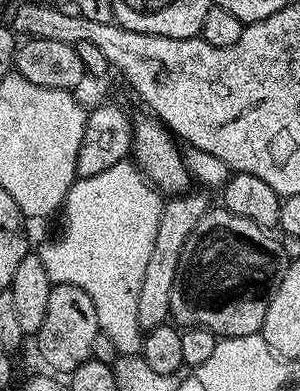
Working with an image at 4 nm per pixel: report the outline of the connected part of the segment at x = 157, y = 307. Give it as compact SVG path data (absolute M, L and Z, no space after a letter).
M195 191L164 201L164 210L158 219L158 235L154 235L154 251L150 251L150 263L146 263L146 275L142 275L142 292L138 295L138 323L141 330L153 329L169 320L172 311L170 295L174 291L186 239L190 239L194 227L198 227L209 209L207 195Z

